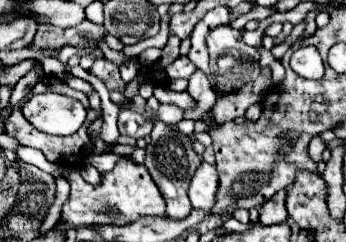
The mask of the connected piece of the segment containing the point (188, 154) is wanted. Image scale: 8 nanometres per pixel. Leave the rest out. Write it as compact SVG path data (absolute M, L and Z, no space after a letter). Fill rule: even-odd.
M157 121L153 131L151 131L151 143L145 147L147 157L145 157L145 167L153 181L157 183L165 203L167 203L167 215L171 219L185 219L191 213L191 201L187 197L187 187L191 183L191 175L195 169L201 165L199 157L191 149L191 137L183 135L179 131L171 131L163 121Z

